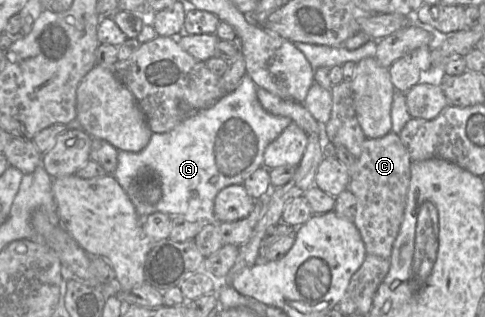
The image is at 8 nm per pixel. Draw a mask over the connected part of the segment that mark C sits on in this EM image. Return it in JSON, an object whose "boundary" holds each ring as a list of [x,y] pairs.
{"boundary":[[[390,132],[381,138],[366,139],[362,145],[360,156],[356,158],[355,164],[350,169],[348,189],[357,201],[353,223],[360,232],[367,255],[374,255],[382,259],[389,259],[391,256],[392,247],[404,217],[411,177],[411,163],[410,155],[399,135]]]}

